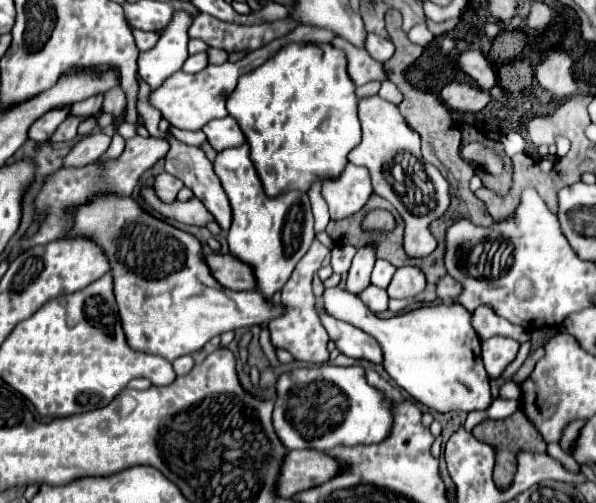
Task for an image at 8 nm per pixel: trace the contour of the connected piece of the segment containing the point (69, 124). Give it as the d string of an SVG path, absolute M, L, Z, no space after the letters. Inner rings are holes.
M69 115L59 127L57 127L57 131L53 133L53 137L49 139L51 143L57 143L57 141L71 141L71 139L75 139L77 137L77 127L79 127L79 123L83 123L83 121L87 121L87 119L91 119L93 115L89 115L89 117L77 117L77 115Z

